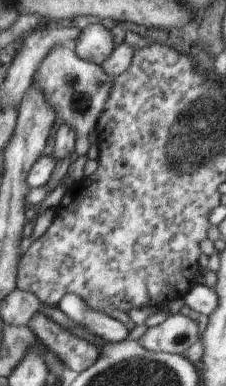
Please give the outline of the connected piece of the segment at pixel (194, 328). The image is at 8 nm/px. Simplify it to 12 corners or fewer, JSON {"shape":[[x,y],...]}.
{"shape":[[181,313],[149,327],[139,341],[153,352],[182,355],[200,341]]}

